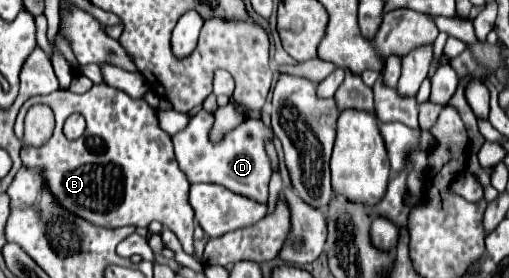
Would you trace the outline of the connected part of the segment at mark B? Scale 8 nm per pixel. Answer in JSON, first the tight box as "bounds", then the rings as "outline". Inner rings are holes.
{"bounds":[16,85,194,257],"outline":[[[94,85],[90,91],[82,95],[64,91],[64,89],[58,89],[50,95],[36,95],[36,97],[30,97],[20,107],[20,113],[16,119],[18,139],[24,137],[22,133],[24,115],[36,103],[44,103],[54,111],[54,117],[56,117],[54,135],[42,147],[22,147],[20,157],[24,165],[44,169],[44,179],[50,191],[68,211],[74,211],[74,215],[82,215],[82,219],[94,225],[100,225],[100,227],[124,227],[124,225],[148,227],[152,221],[160,221],[164,227],[168,227],[178,237],[184,251],[194,257],[194,237],[192,237],[194,235],[194,223],[192,223],[194,209],[188,203],[190,183],[174,159],[170,135],[158,127],[156,111],[150,111],[144,99],[132,99],[124,91],[118,91],[106,85]],[[72,113],[80,113],[86,119],[86,131],[76,141],[68,141],[62,133],[62,121],[66,121],[66,117],[70,117]]]}

